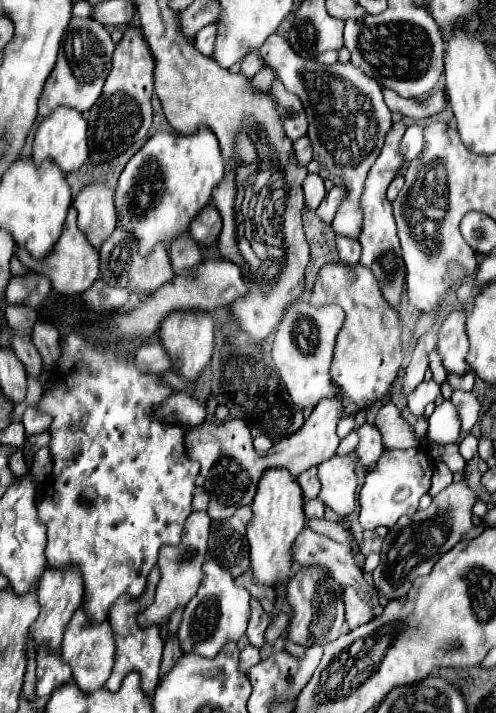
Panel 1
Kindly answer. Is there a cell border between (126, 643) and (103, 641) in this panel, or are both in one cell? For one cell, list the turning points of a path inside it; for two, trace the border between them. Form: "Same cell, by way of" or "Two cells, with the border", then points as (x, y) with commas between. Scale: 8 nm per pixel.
Two cells, with the border (105, 687), (115, 665), (116, 652), (114, 634), (108, 621)

